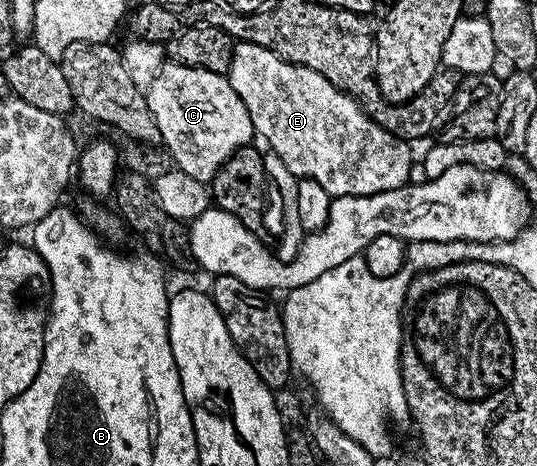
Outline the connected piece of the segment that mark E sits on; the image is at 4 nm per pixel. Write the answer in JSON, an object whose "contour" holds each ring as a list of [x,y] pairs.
{"contour":[[[239,41],[234,45],[228,76],[230,86],[236,95],[240,95],[244,107],[248,107],[255,134],[270,144],[267,145],[269,152],[280,155],[294,177],[310,177],[320,183],[331,199],[392,191],[411,180],[410,168],[416,165],[416,161],[410,158],[411,146],[403,138],[393,137],[388,130],[377,125],[353,97],[328,83],[324,75],[308,67],[288,63],[256,43]]]}

